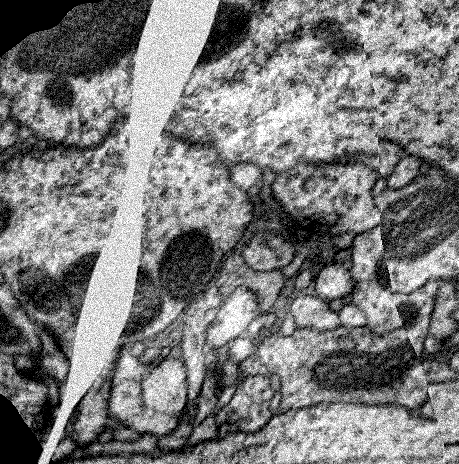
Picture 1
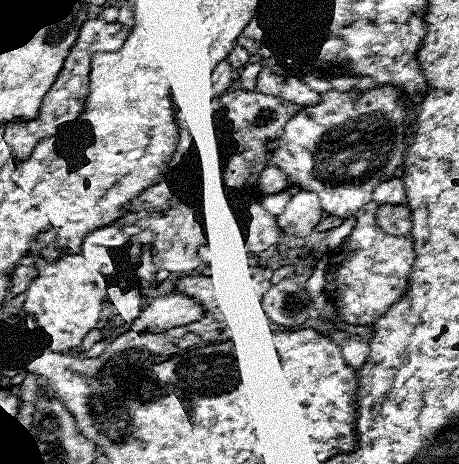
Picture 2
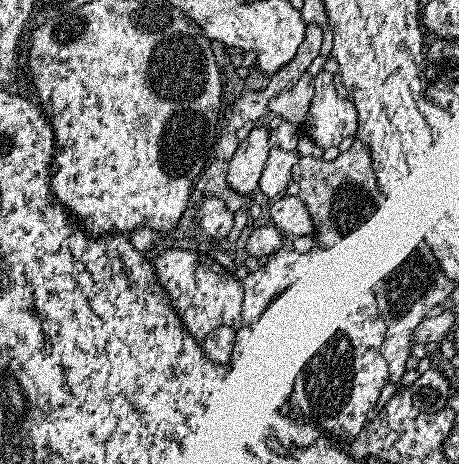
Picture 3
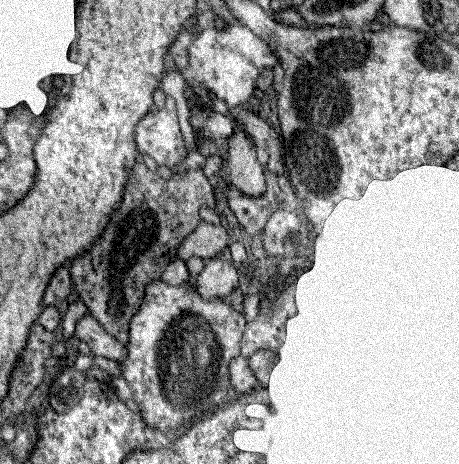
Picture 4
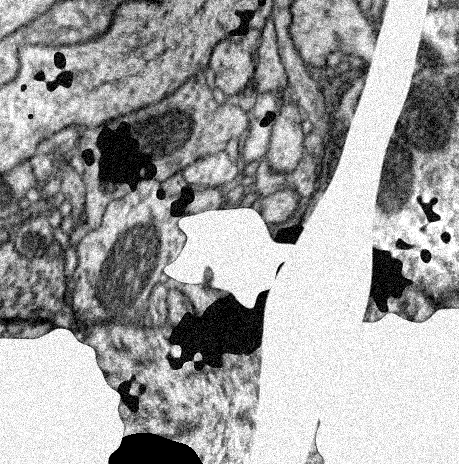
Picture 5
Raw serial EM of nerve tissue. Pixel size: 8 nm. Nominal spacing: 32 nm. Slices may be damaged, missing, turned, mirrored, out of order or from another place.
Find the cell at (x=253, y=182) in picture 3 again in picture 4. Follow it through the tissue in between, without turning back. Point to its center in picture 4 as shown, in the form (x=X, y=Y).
(x=245, y=173)

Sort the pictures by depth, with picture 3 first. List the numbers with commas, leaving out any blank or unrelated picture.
3, 5, 1, 4, 2

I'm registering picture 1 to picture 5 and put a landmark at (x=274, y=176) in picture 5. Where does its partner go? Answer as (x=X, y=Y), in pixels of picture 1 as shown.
(x=263, y=285)

